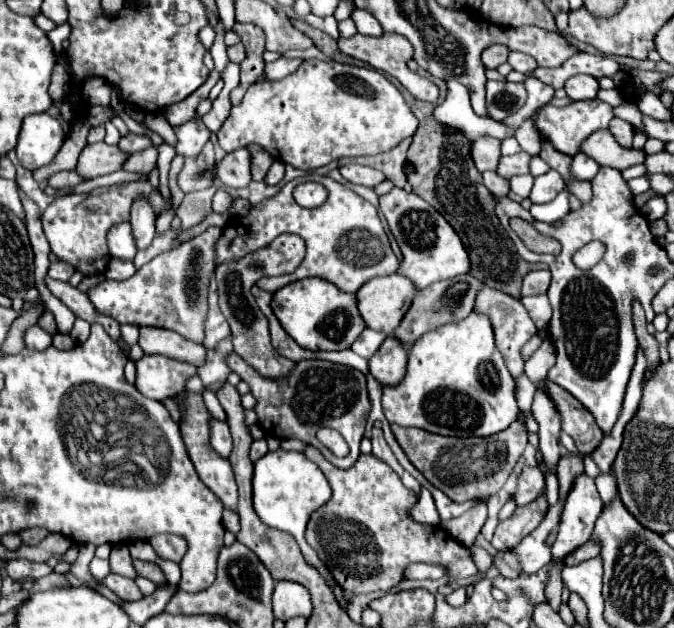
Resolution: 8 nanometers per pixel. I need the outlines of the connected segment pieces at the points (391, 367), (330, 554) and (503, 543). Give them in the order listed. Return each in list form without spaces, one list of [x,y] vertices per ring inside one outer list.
[[[388,336],[382,342],[380,350],[368,360],[370,374],[382,386],[398,384],[406,374],[406,362],[408,362],[408,348],[394,336]]]
[[[308,446],[304,454],[318,464],[332,486],[330,502],[316,510],[308,522],[306,540],[346,592],[390,590],[404,578],[404,568],[412,562],[442,566],[453,579],[478,574],[470,552],[448,532],[438,526],[418,524],[406,516],[406,508],[418,502],[418,494],[408,490],[388,464],[372,454],[362,454],[354,466],[342,470],[332,466],[314,446]]]
[[[546,496],[530,502],[528,506],[518,506],[508,520],[502,520],[494,532],[492,546],[498,552],[508,552],[514,548],[528,532],[532,532],[546,516]]]

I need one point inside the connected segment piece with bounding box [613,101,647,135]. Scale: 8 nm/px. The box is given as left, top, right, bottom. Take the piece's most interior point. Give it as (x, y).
(627, 111)

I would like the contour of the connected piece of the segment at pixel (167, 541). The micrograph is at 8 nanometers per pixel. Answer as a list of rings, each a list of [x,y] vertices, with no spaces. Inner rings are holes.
[[[158,534],[156,538],[148,540],[152,544],[152,548],[156,550],[156,554],[164,560],[172,560],[172,562],[180,562],[182,556],[188,550],[188,542],[184,542],[184,538],[174,536],[174,534]]]

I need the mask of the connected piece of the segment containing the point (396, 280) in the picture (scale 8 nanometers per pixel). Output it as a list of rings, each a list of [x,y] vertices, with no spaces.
[[[402,274],[378,276],[358,290],[358,308],[368,328],[392,334],[408,312],[416,286]]]

